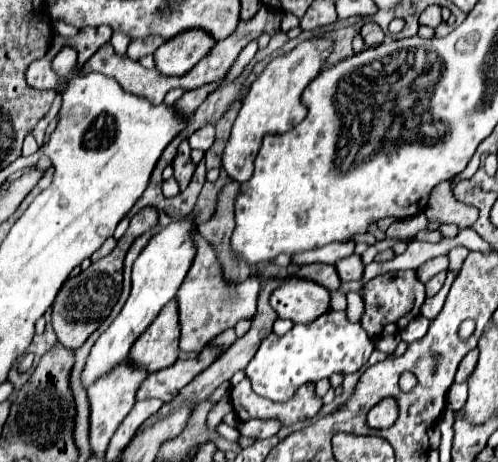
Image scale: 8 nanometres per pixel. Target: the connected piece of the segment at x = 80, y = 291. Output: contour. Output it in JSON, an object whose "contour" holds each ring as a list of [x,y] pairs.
{"contour":[[[153,207],[141,209],[131,219],[129,229],[117,241],[117,247],[107,257],[89,265],[89,269],[81,271],[77,277],[65,281],[65,285],[61,287],[61,291],[59,291],[59,295],[53,303],[53,315],[51,315],[55,335],[57,335],[57,339],[63,347],[79,349],[87,341],[87,337],[109,317],[109,313],[115,307],[115,303],[119,301],[119,295],[121,295],[121,289],[123,289],[123,259],[125,259],[125,253],[127,253],[129,245],[141,233],[149,231],[153,225],[157,225],[157,209],[153,209]]]}

